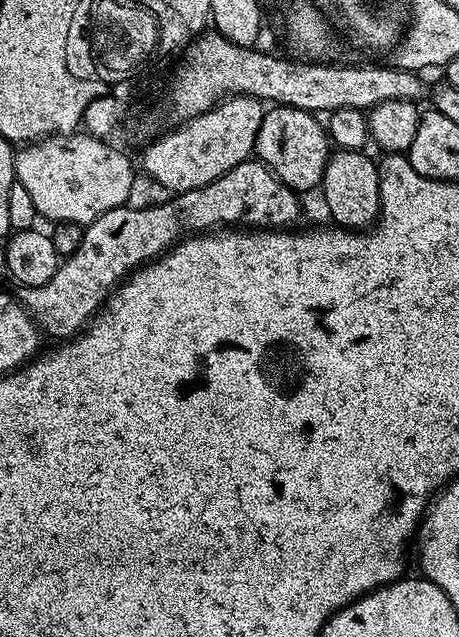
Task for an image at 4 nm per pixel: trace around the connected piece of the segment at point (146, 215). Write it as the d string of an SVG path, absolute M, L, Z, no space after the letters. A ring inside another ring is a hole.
M256 158L245 160L239 166L227 170L223 178L215 178L202 188L179 192L168 197L162 204L153 204L150 208L133 208L126 206L107 210L95 222L84 225L83 242L79 242L79 250L75 254L64 257L58 263L51 282L43 282L43 286L21 288L19 299L29 315L37 321L40 331L49 336L58 336L58 341L64 342L80 333L101 310L102 304L109 299L113 289L126 276L138 268L165 255L179 240L186 239L190 234L205 234L222 226L248 226L253 230L285 230L301 216L302 197L288 188L281 179Z

